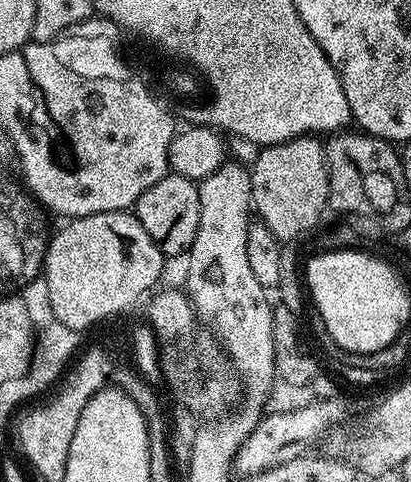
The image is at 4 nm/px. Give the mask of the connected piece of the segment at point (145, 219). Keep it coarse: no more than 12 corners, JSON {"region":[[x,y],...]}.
{"region":[[168,172],[132,213],[166,257],[200,228],[200,192]]}

